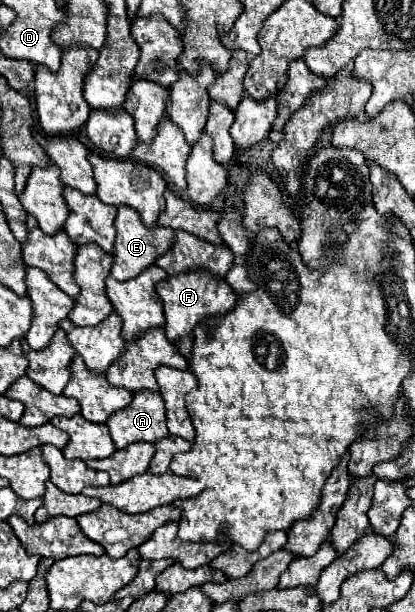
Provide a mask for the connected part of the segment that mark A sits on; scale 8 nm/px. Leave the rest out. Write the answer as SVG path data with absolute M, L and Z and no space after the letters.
M138 390L132 396L132 402L116 410L108 418L106 426L116 448L126 448L132 442L154 442L162 436L168 436L164 402L160 392Z

